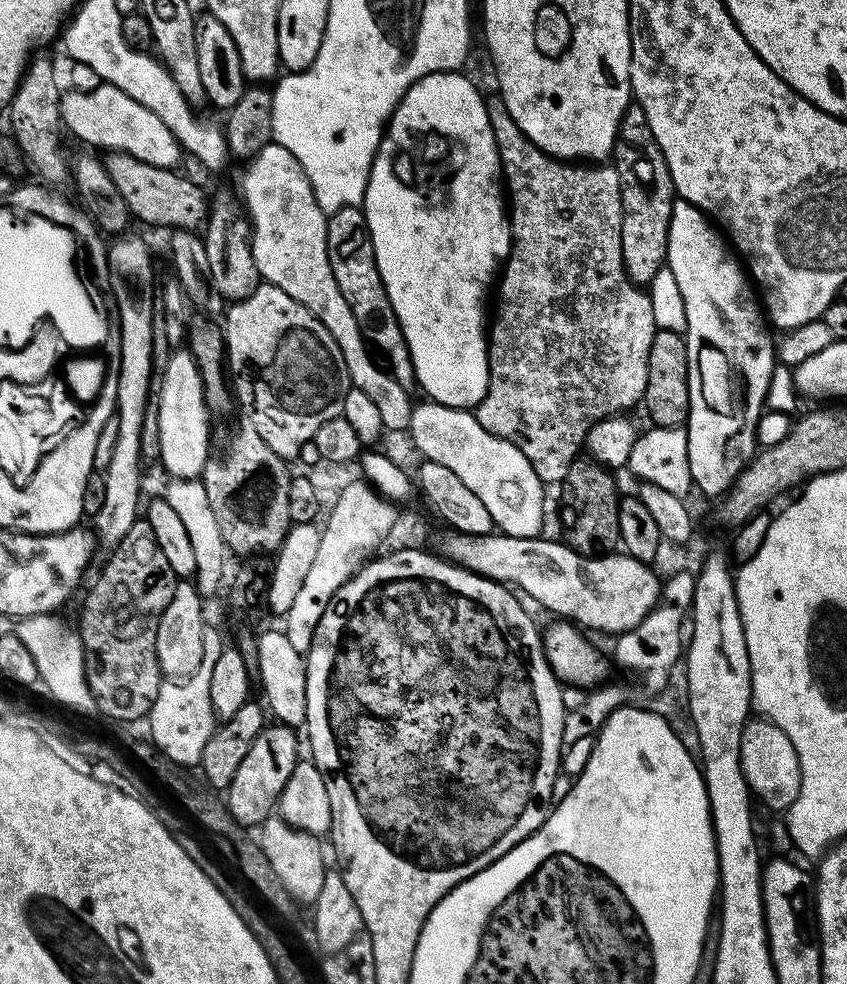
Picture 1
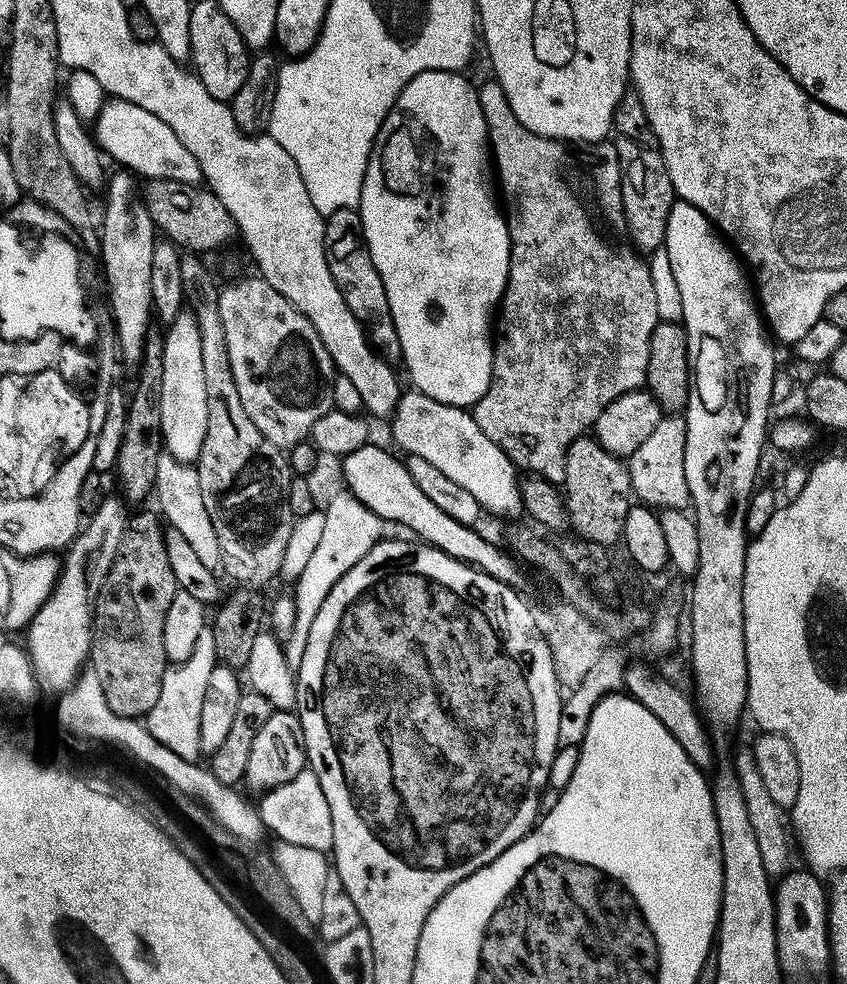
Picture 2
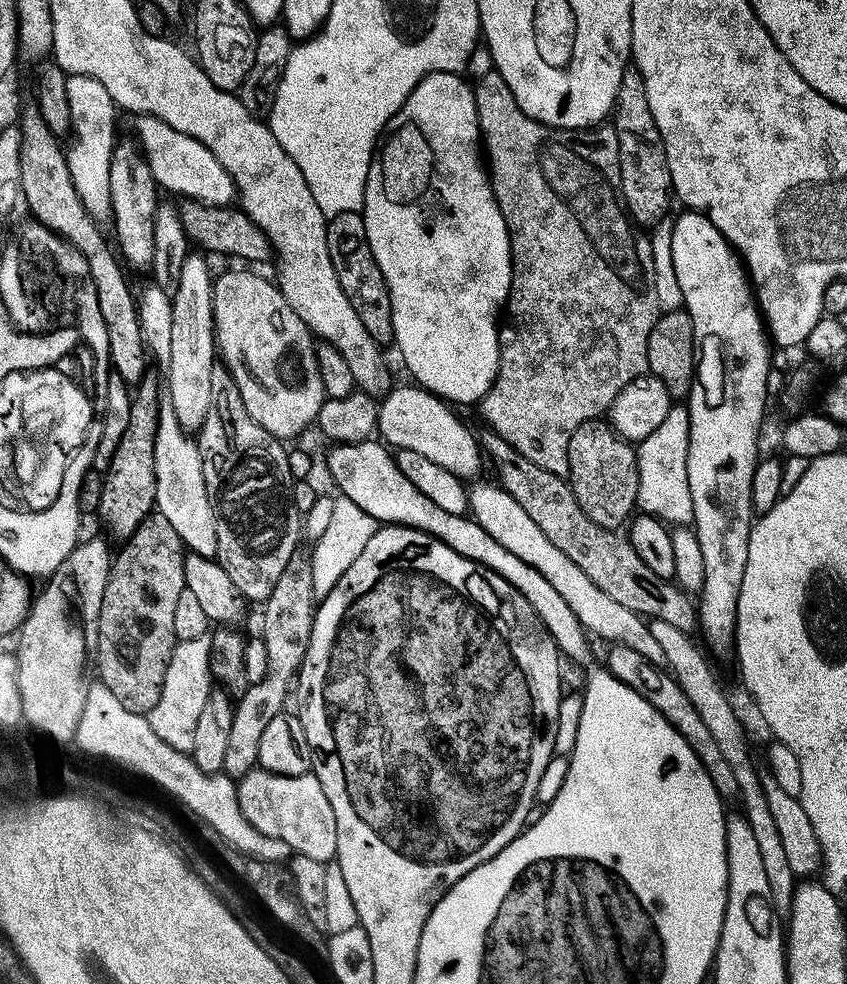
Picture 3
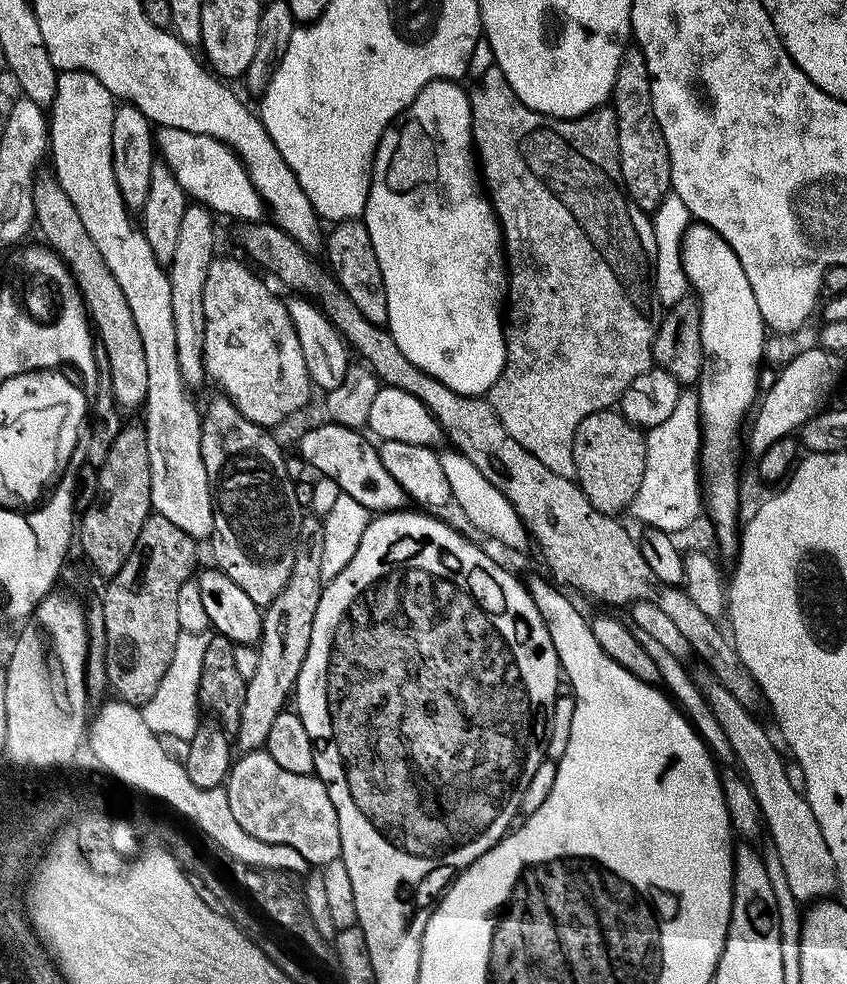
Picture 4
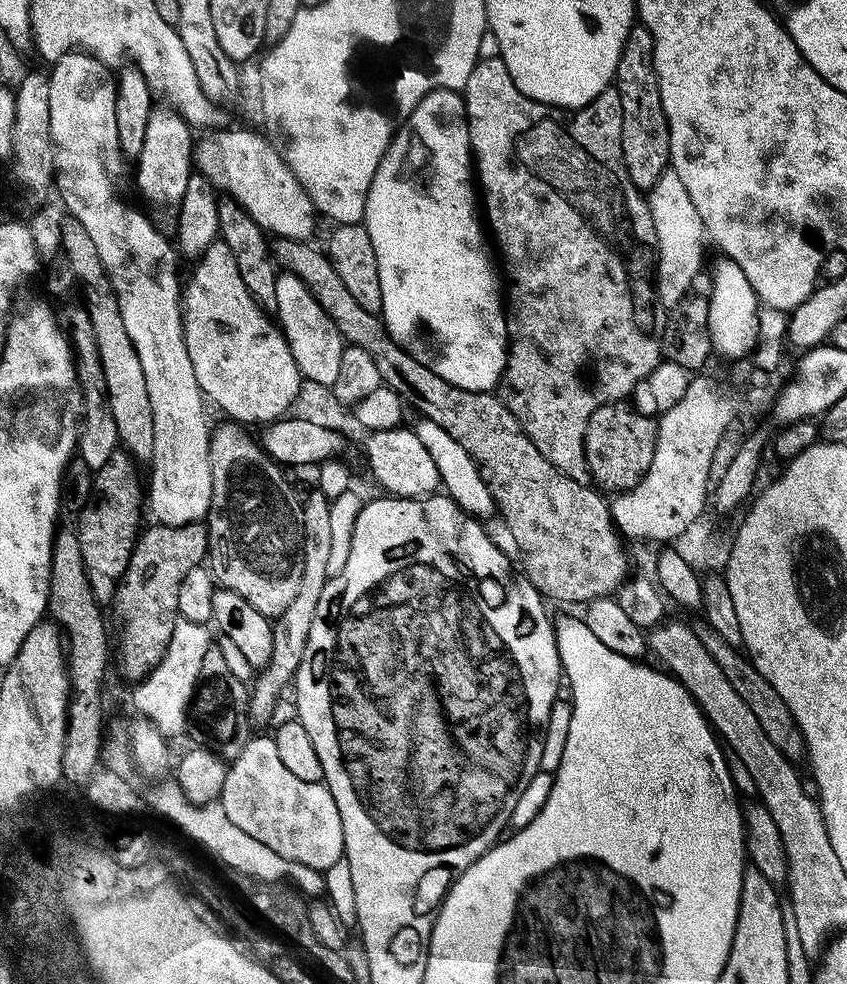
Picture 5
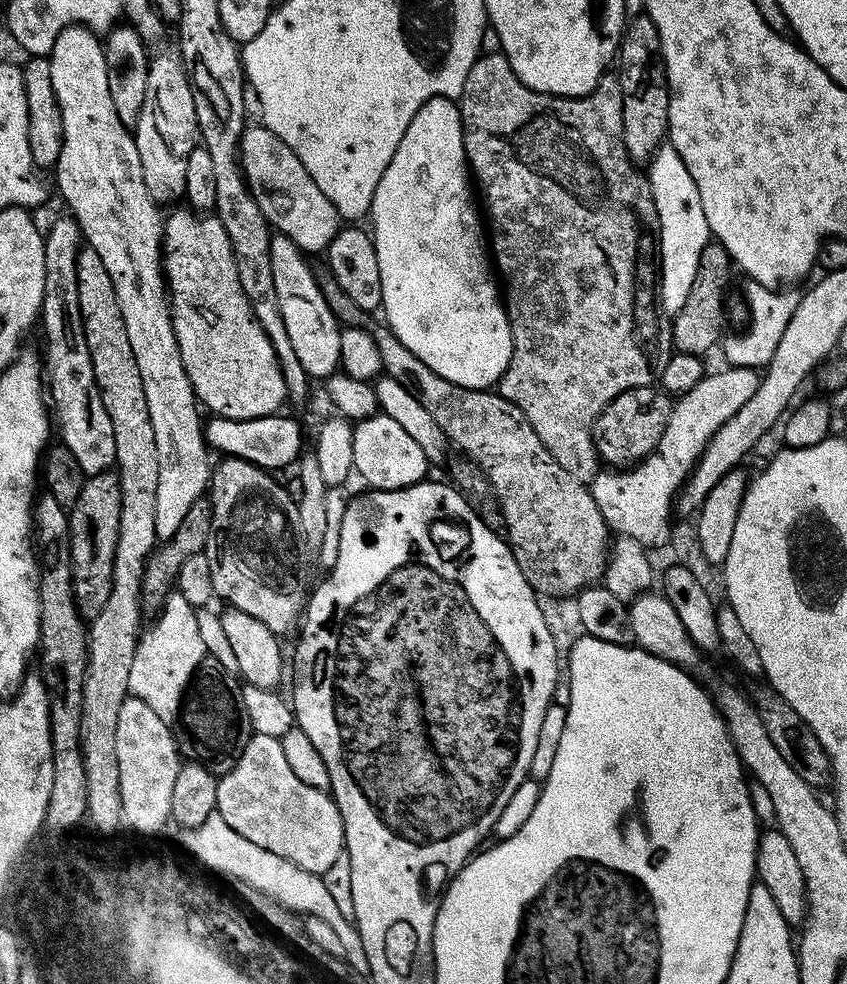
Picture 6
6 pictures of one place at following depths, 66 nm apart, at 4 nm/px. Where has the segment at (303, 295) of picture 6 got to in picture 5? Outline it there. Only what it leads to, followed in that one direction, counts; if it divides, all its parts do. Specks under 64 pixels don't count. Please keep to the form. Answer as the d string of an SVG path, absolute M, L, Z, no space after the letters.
M281 271L276 278L274 294L276 295L275 319L291 346L295 364L303 379L332 386L337 381L339 367L342 366L342 354L346 347L346 341L338 330L338 326L334 326L330 314L326 314L326 310L318 306L318 298L310 294L302 278Z

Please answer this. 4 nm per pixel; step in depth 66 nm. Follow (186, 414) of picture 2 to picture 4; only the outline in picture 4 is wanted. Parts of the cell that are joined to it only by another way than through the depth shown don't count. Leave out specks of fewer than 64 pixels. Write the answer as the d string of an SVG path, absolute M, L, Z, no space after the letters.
M203 204L187 205L179 227L178 246L175 247L172 263L166 271L170 278L170 302L174 305L174 338L178 341L178 366L184 383L189 386L205 383L204 374L204 326L202 294L206 290L206 274L216 252L216 228L212 225L213 213Z

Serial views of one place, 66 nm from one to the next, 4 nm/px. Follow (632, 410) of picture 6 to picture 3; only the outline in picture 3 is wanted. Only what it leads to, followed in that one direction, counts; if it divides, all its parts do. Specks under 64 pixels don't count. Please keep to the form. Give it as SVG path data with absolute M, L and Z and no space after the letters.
M603 419L582 422L582 426L578 426L574 434L570 434L566 479L572 485L574 498L578 498L578 506L582 506L586 518L590 518L590 522L598 522L598 526L613 530L623 529L637 511L636 448L616 435Z

